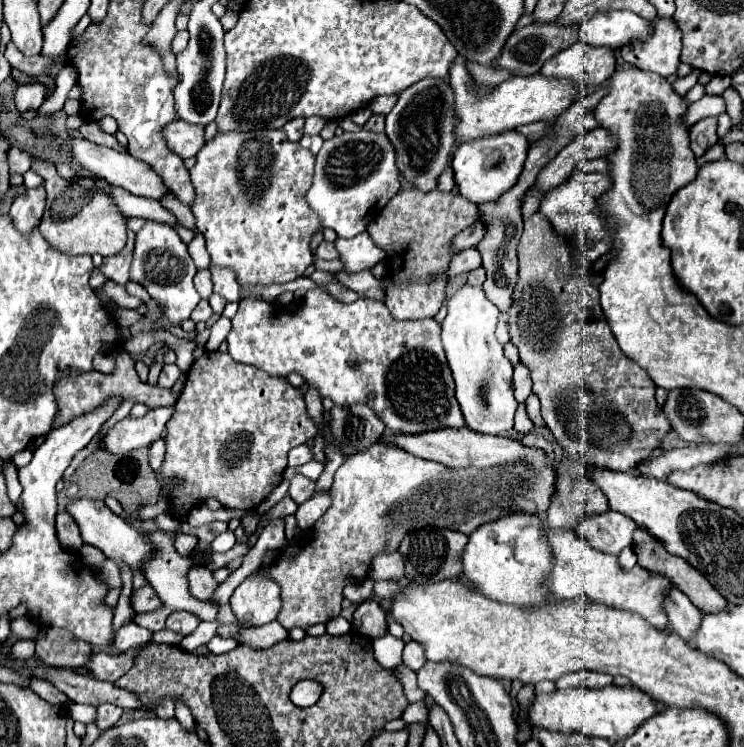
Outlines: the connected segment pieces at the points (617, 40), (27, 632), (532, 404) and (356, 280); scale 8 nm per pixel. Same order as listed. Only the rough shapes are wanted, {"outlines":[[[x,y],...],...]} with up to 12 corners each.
{"outlines":[[[602,12],[582,26],[590,46],[646,40],[650,22],[634,12]],[[14,618],[11,631],[20,639],[36,638],[39,626]],[[536,396],[526,400],[526,412],[536,426],[544,426]],[[370,270],[336,272],[334,278],[360,296],[384,300],[380,280]]]}

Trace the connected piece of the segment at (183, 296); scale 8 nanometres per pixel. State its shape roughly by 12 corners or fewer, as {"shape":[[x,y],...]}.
{"shape":[[172,226],[136,234],[130,280],[176,326],[200,294],[196,266]]}

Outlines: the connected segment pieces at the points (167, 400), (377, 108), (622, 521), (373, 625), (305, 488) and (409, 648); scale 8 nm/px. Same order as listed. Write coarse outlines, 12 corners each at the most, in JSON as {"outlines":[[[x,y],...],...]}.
{"outlines":[[[118,350],[116,370],[92,370],[54,386],[54,428],[112,396],[148,408],[174,406],[172,390],[142,384]],[[382,96],[370,102],[374,114],[386,116],[398,96]],[[620,512],[586,516],[576,532],[594,548],[620,554],[636,522]],[[360,602],[352,630],[374,640],[388,632],[386,612]],[[294,474],[288,494],[302,504],[314,494],[314,480]],[[418,642],[404,648],[404,664],[420,668],[426,662],[424,648]]]}

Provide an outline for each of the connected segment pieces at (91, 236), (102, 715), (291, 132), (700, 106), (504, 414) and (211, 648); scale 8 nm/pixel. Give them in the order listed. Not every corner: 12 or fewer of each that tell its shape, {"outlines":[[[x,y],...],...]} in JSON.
{"outlines":[[[32,160],[48,192],[40,230],[70,256],[114,256],[126,216],[96,178],[64,180]],[[114,704],[98,706],[98,728],[112,728],[122,716]],[[304,118],[286,122],[284,132],[290,142],[300,142],[304,134]],[[704,96],[686,110],[686,126],[726,112],[722,96]],[[482,288],[448,298],[442,344],[466,426],[508,432],[512,364]],[[214,636],[206,642],[210,654],[224,654],[238,646],[234,638]]]}

